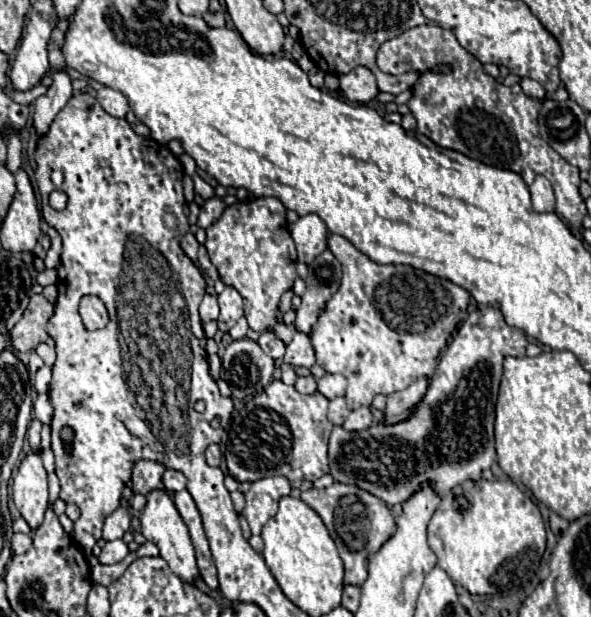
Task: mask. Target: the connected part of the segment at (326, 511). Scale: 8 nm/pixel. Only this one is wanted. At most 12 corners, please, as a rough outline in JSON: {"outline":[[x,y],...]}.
{"outline":[[356,484],[310,488],[346,568],[366,580],[370,552],[396,528],[388,506]]}

